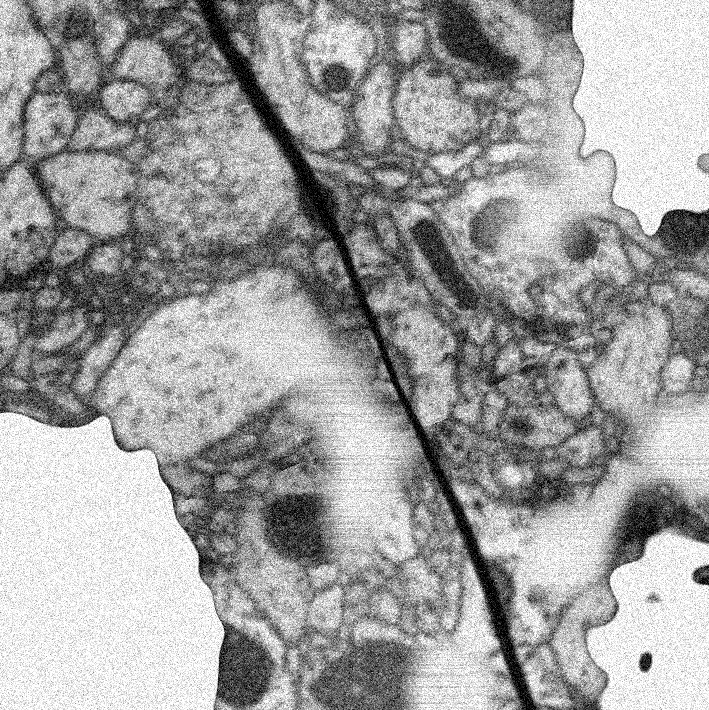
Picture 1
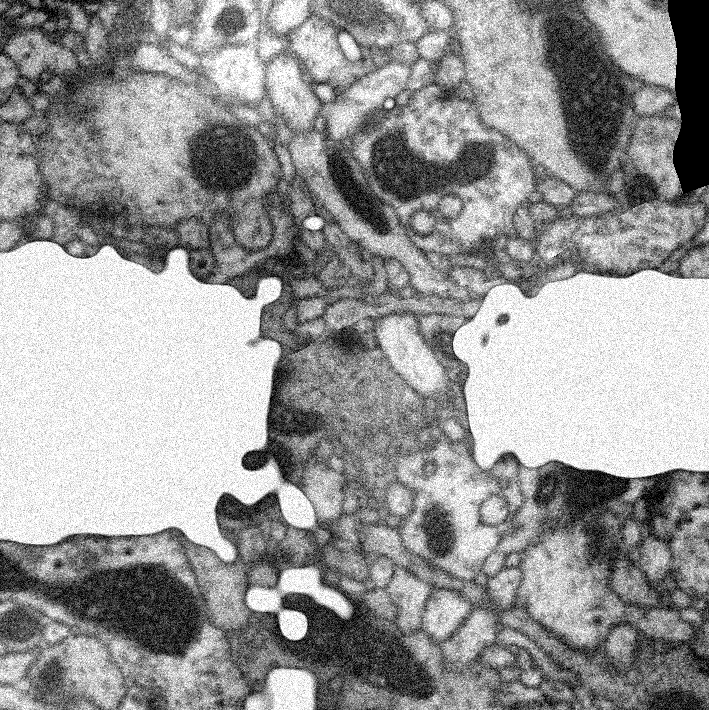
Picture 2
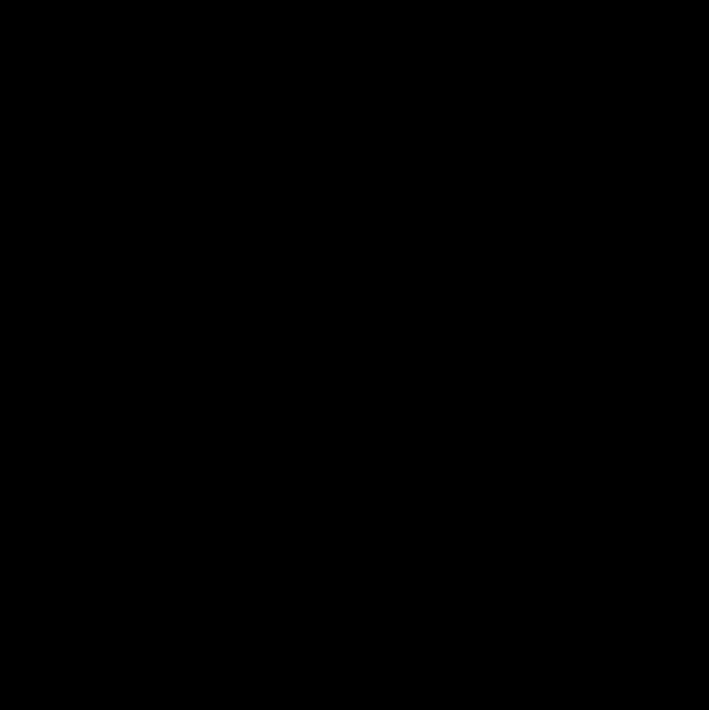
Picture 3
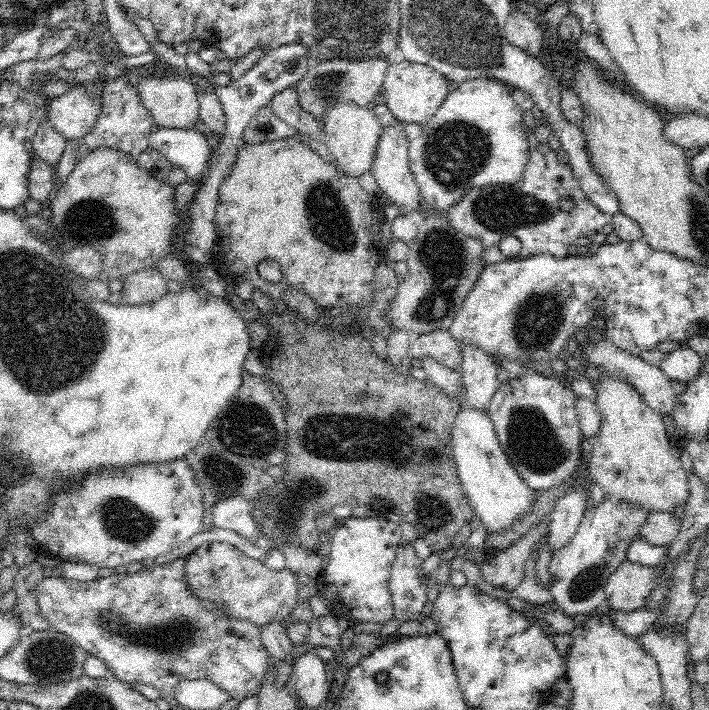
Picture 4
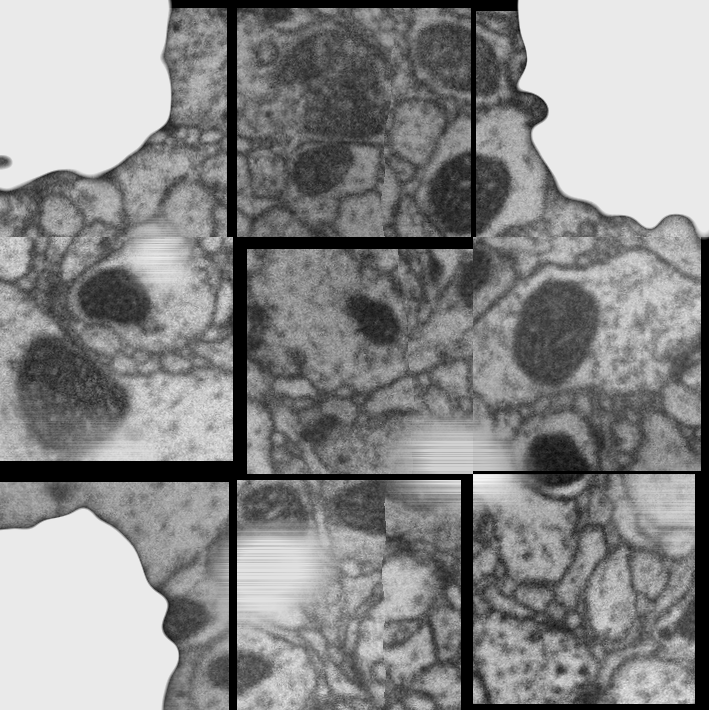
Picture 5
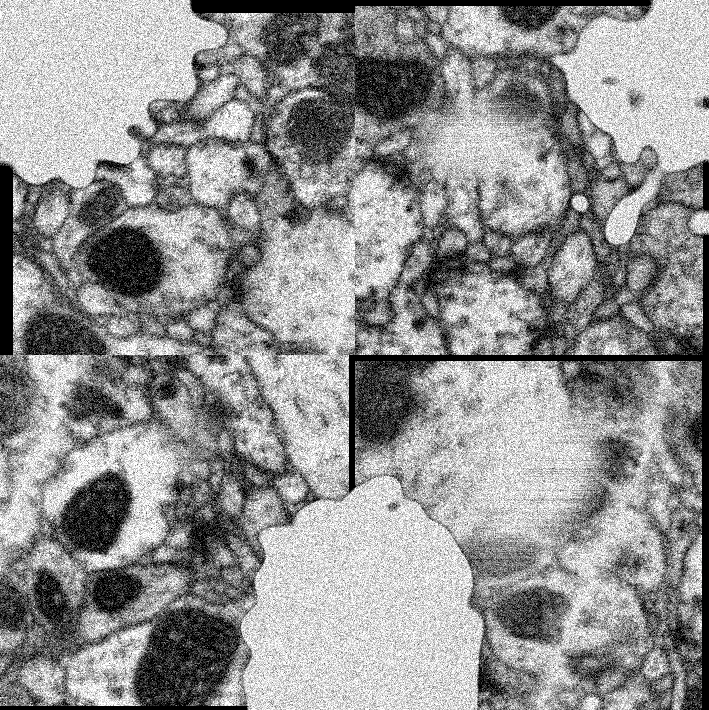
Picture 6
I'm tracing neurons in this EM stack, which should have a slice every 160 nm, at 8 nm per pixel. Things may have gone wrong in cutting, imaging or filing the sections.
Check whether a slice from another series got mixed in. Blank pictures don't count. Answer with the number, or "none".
none

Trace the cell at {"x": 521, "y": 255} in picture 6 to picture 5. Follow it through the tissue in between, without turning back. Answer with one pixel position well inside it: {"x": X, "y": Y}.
{"x": 592, "y": 549}

